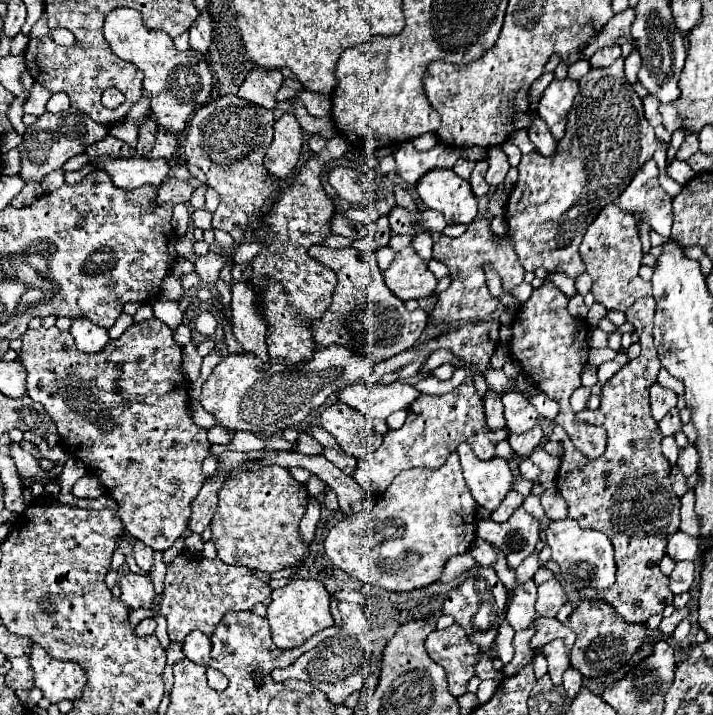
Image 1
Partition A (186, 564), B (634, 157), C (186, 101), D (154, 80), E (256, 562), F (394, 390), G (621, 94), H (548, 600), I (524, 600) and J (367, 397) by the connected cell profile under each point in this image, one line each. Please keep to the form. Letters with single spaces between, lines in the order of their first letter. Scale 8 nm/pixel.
A
B G
C D
E
F J
H
I

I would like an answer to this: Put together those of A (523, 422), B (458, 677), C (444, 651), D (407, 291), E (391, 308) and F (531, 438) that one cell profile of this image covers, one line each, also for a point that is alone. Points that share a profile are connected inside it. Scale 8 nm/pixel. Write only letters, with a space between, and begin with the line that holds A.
A
B C
D
E
F

